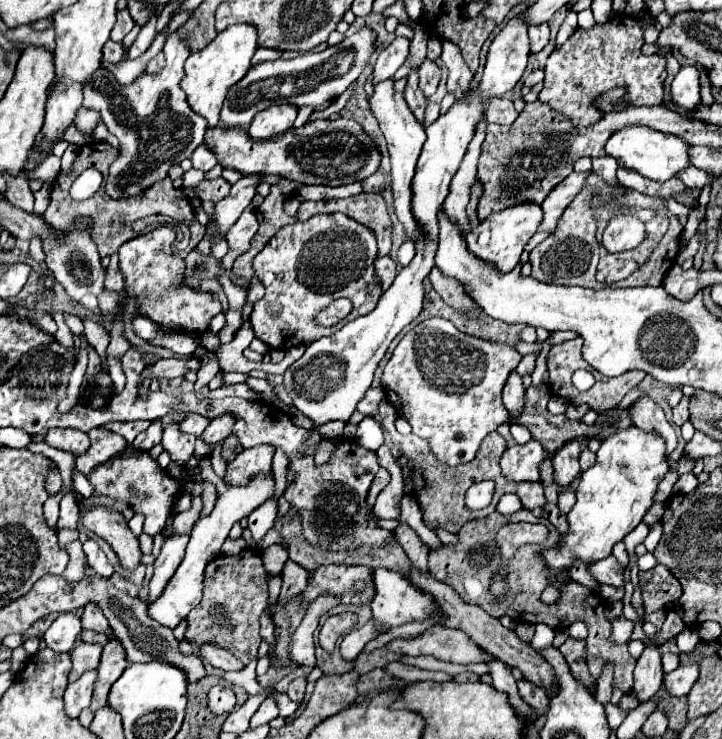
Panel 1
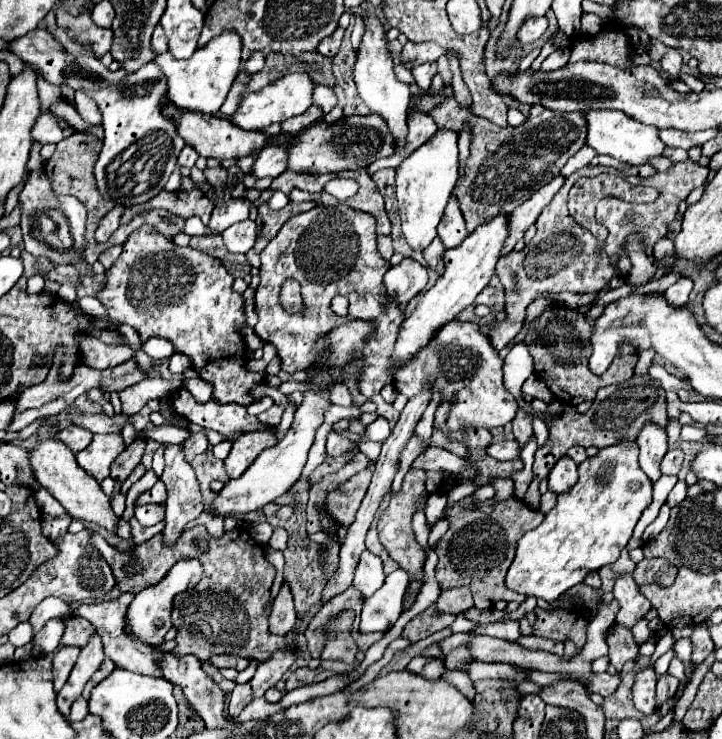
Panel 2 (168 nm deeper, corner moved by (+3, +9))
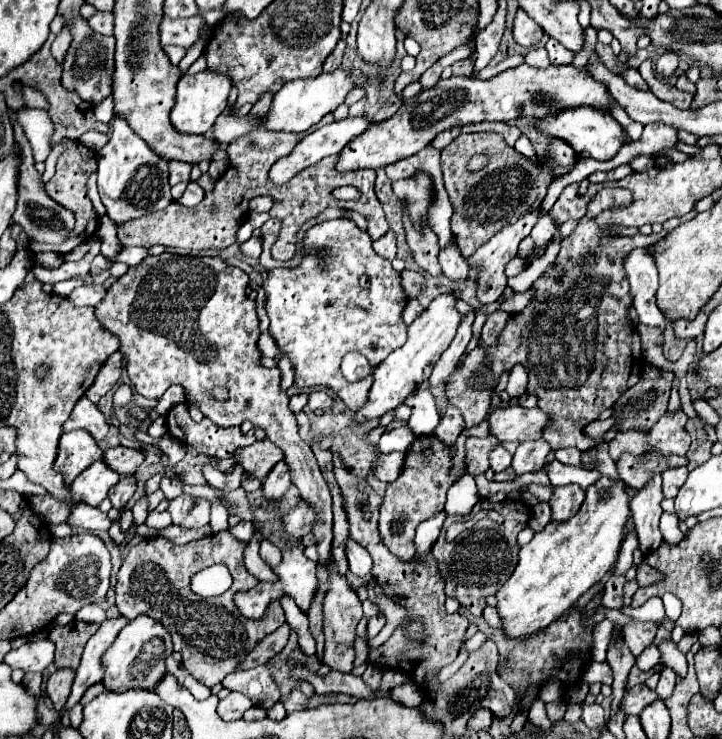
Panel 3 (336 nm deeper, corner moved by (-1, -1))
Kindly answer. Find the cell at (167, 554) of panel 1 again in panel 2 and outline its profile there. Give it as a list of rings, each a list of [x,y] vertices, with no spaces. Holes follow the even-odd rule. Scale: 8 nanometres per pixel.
[[[165,444],[165,472],[161,474],[161,480],[167,486],[167,510],[165,510],[165,530],[163,530],[163,544],[171,546],[179,540],[179,536],[183,534],[185,526],[189,522],[193,522],[205,508],[203,508],[203,498],[199,492],[199,484],[195,478],[195,472],[191,468],[191,464],[185,460],[183,454],[183,444]]]

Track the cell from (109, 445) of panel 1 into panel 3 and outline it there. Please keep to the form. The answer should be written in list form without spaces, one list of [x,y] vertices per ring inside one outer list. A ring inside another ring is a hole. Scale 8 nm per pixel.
[[[103,460],[95,462],[83,474],[79,474],[79,478],[75,478],[75,482],[71,486],[73,502],[99,506],[107,498],[109,488],[113,488],[119,482],[119,478],[121,478],[119,474],[115,474],[113,470],[107,470],[107,466],[103,466]]]

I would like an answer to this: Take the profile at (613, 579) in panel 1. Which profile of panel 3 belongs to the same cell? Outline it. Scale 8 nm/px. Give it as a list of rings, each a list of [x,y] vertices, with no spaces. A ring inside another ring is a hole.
[[[633,620],[631,624],[625,626],[625,644],[629,646],[629,650],[633,652],[633,656],[637,658],[649,644],[653,644],[657,626],[653,622],[639,622]]]

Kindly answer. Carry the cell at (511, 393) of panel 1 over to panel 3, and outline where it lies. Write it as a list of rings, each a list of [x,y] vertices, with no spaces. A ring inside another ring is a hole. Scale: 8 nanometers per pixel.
[[[535,440],[535,442],[521,442],[517,446],[517,452],[513,454],[513,464],[511,468],[515,474],[525,474],[525,472],[535,472],[545,466],[545,458],[551,452],[551,446],[547,446],[545,440]]]

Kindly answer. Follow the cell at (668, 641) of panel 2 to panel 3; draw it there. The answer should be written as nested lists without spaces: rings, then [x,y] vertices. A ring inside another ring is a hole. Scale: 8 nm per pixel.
[[[639,684],[635,688],[629,688],[625,698],[623,698],[623,710],[625,714],[641,714],[641,710],[649,704],[653,704],[655,700],[659,700],[657,692],[649,690],[645,684]]]

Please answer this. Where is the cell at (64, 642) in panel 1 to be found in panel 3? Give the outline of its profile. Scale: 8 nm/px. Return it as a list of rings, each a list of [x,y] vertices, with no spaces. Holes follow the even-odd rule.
[[[43,638],[43,640],[35,640],[35,642],[25,642],[21,648],[11,650],[5,656],[5,662],[13,670],[43,672],[53,662],[53,652],[55,652],[55,644],[47,638]]]

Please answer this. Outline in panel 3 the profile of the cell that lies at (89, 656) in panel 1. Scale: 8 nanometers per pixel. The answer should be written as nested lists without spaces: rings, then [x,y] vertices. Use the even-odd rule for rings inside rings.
[[[69,668],[57,670],[49,676],[49,680],[45,682],[45,694],[51,698],[55,710],[59,712],[63,708],[63,704],[67,702],[69,694],[71,694],[71,684],[73,684],[73,676],[75,672]]]

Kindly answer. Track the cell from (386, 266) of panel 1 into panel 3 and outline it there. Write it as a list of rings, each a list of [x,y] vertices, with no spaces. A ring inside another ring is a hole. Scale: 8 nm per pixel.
[[[389,230],[383,238],[375,240],[375,242],[373,242],[373,248],[375,248],[375,252],[377,252],[379,256],[383,256],[383,258],[387,258],[387,260],[393,260],[393,258],[395,258],[395,232]]]

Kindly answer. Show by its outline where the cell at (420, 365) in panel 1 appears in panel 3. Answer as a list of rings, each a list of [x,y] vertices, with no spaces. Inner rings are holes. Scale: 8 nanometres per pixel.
[[[497,408],[491,416],[491,434],[499,442],[525,442],[539,440],[543,430],[551,424],[551,414],[539,408]]]

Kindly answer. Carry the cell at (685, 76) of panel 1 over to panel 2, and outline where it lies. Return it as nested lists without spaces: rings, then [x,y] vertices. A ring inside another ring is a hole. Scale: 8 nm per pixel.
[[[669,50],[663,58],[661,58],[661,66],[663,70],[669,74],[671,80],[679,80],[679,72],[683,68],[683,56],[679,54],[679,50]]]

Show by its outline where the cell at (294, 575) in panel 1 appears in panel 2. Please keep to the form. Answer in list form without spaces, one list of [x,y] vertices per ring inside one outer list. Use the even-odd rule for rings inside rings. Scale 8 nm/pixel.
[[[285,582],[281,586],[277,598],[273,600],[273,610],[269,616],[269,630],[273,634],[283,636],[295,624],[295,618],[297,618],[297,612],[295,612],[295,604],[293,604],[293,594],[291,594],[289,584]]]

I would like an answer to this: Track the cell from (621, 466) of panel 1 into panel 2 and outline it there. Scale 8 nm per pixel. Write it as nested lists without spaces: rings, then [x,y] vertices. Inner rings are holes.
[[[621,440],[619,444],[601,448],[597,456],[587,458],[583,464],[579,464],[577,484],[569,492],[559,494],[557,506],[549,514],[545,514],[545,520],[537,528],[525,532],[523,538],[519,540],[515,560],[505,578],[507,588],[521,592],[525,596],[535,596],[553,602],[565,590],[583,582],[587,572],[613,564],[619,558],[619,552],[627,546],[641,512],[651,504],[653,494],[651,480],[643,474],[637,458],[639,458],[637,442]]]

